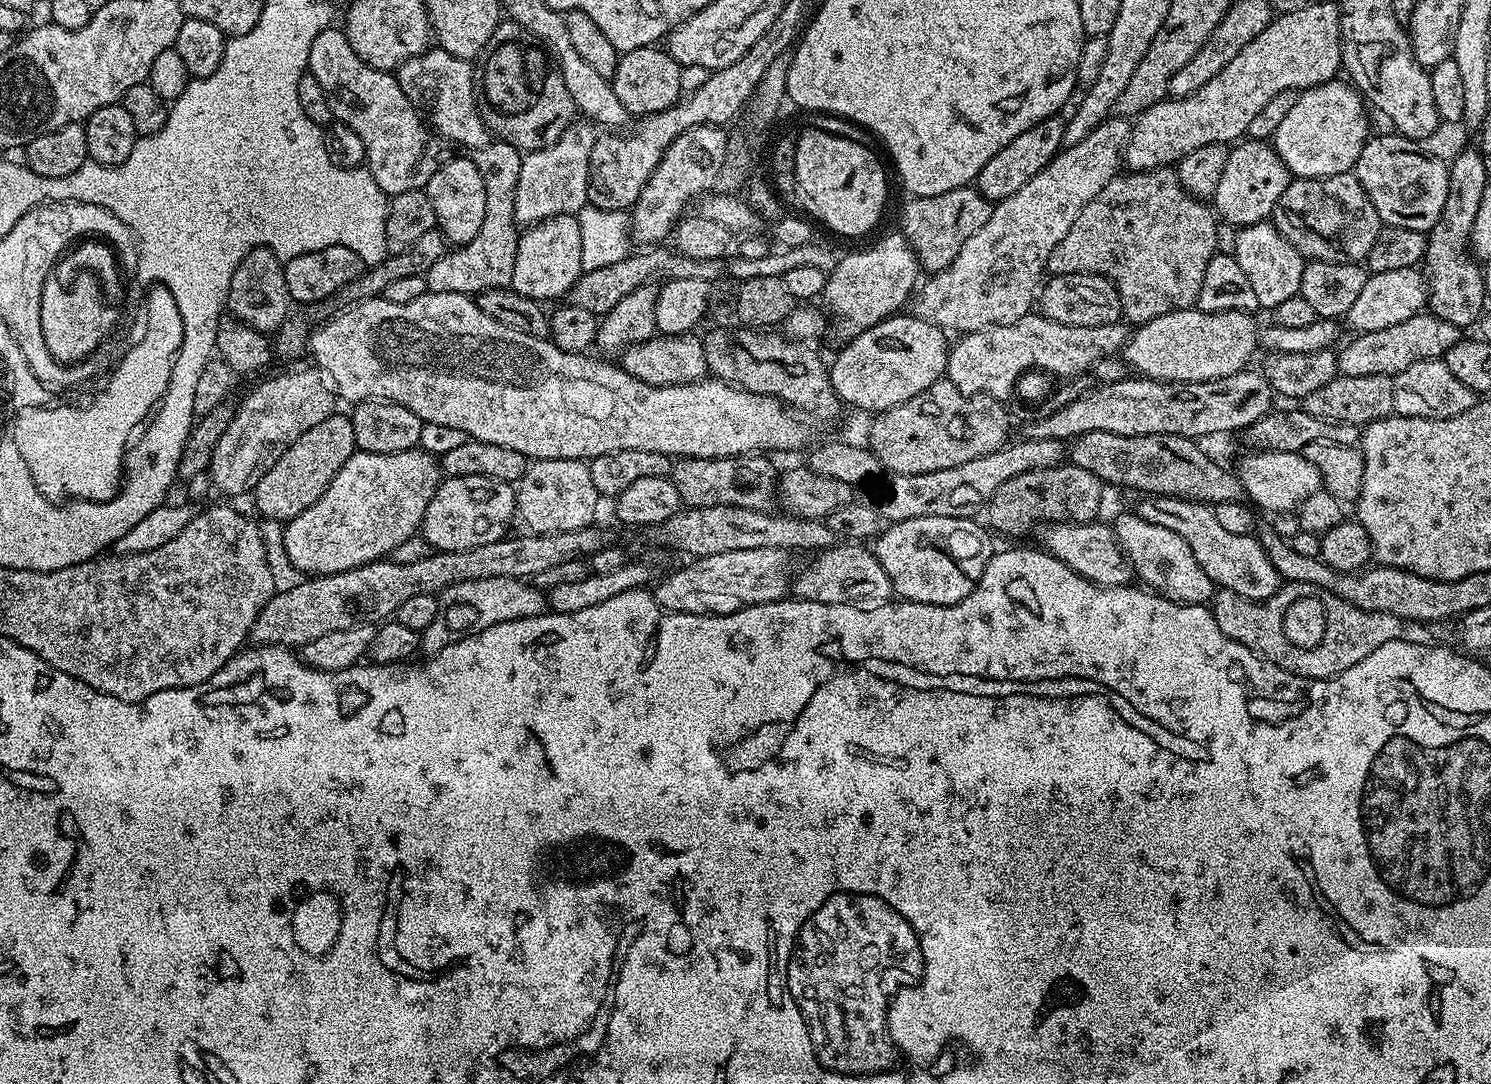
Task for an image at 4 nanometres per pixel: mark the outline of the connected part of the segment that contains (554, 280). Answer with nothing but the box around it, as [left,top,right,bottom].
[510,212,583,302]

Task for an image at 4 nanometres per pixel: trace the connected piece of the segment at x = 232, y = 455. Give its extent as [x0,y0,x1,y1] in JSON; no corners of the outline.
[207,371,338,496]

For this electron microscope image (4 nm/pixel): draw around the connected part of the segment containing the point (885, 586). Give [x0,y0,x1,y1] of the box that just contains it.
[791,542,893,604]

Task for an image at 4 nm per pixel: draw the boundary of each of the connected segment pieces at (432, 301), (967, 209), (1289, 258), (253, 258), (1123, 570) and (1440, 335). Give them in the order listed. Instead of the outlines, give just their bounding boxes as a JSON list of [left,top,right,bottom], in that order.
[[310,292,804,461],[898,186,994,274],[1236,222,1306,310],[226,246,293,334],[1039,522,1134,588],[1336,310,1462,378]]

